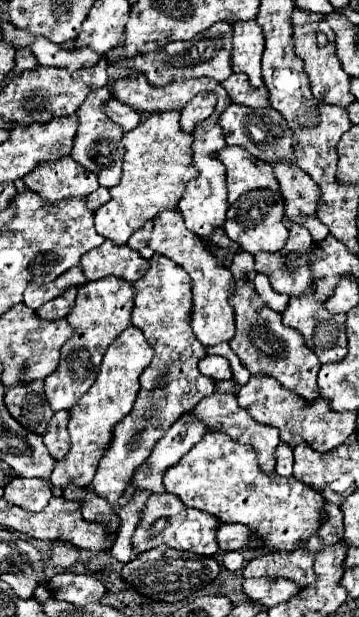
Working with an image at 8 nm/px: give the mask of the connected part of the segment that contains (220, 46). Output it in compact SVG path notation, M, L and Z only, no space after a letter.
M217 22L215 26L211 26L211 30L197 34L193 40L169 42L167 46L151 54L137 54L131 60L123 58L117 66L127 72L143 72L143 76L157 88L167 86L171 82L201 78L201 76L223 82L227 76L231 76L231 24Z

